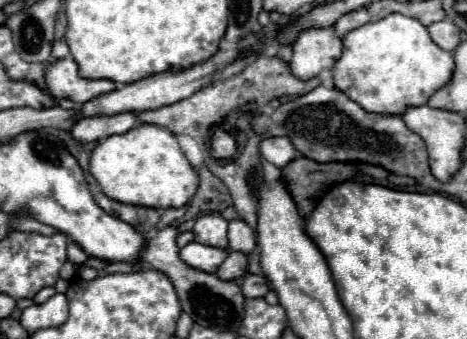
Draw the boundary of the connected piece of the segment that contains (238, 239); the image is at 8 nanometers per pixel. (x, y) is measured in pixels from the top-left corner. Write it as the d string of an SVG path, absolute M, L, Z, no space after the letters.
M231 220L229 222L229 250L249 254L253 252L255 246L257 246L255 232L249 228L249 224L241 220Z

